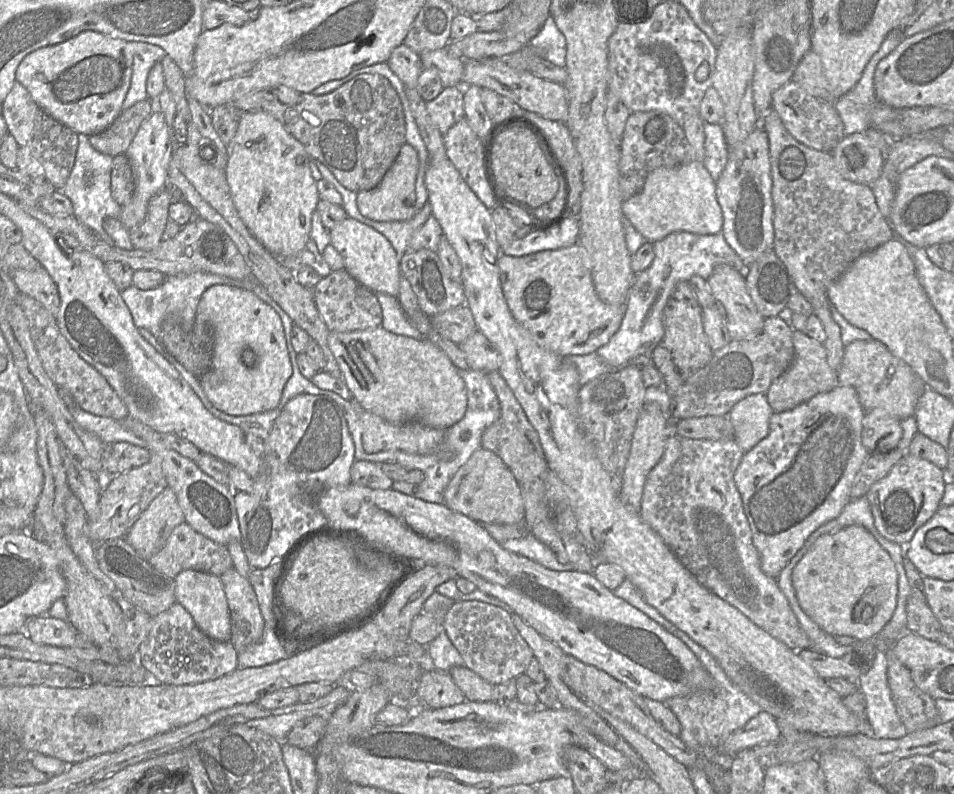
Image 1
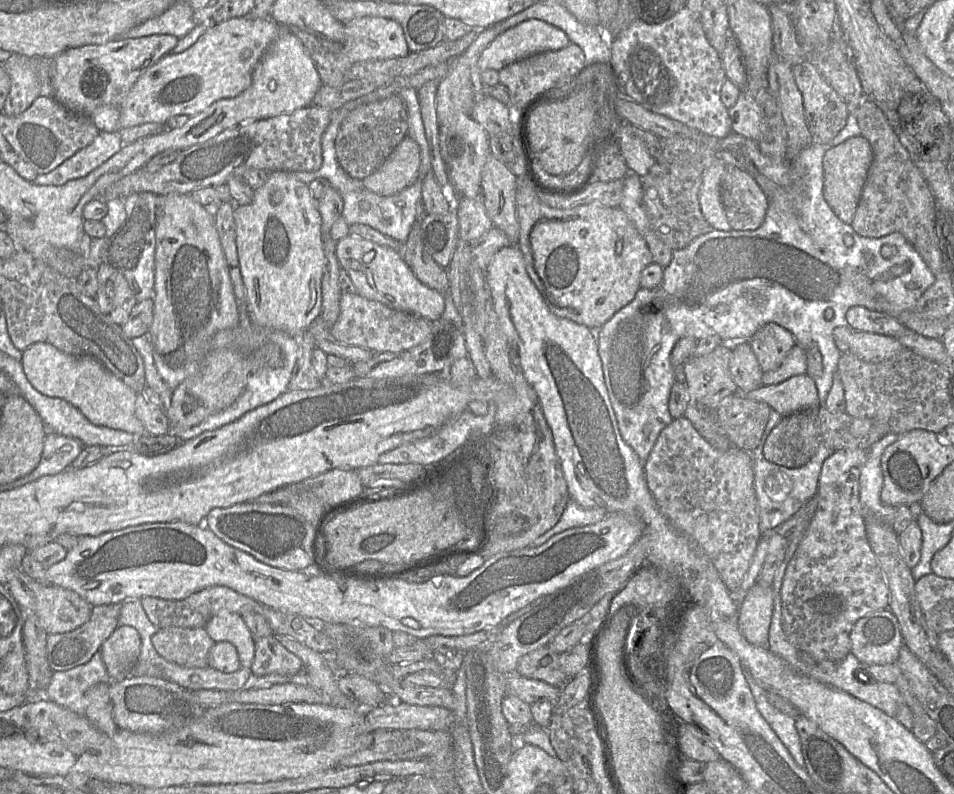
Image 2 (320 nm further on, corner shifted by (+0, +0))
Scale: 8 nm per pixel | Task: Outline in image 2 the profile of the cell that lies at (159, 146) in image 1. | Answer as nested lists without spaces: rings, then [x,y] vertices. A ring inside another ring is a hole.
[[[135,192],[125,198],[115,198],[123,199],[126,219],[112,236],[105,237],[104,245],[101,250],[100,262],[114,267],[125,277],[137,302],[148,298],[154,299],[156,226],[162,198],[162,196],[158,196],[152,192]]]

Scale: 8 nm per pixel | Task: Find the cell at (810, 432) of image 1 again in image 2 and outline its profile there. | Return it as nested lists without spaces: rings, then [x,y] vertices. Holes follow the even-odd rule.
[[[756,582],[739,605],[738,627],[750,644],[768,647],[772,613],[772,586]]]

